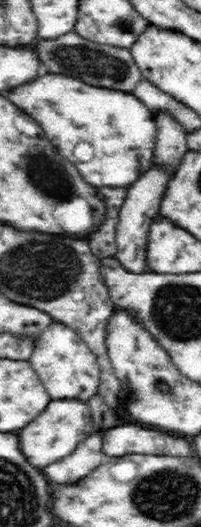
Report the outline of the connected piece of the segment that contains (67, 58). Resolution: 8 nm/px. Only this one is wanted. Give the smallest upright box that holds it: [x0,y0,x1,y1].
[37,32,144,93]

